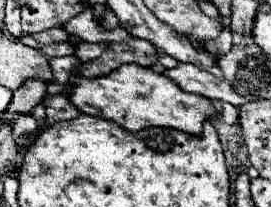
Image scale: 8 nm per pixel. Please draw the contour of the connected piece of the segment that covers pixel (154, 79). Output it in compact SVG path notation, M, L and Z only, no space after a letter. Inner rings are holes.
M121 65L99 79L83 79L79 75L75 83L77 85L73 87L69 99L81 113L115 121L131 133L149 127L167 127L199 137L203 123L215 115L215 107L209 99L185 93L179 89L179 85L167 79L167 75L139 65Z

